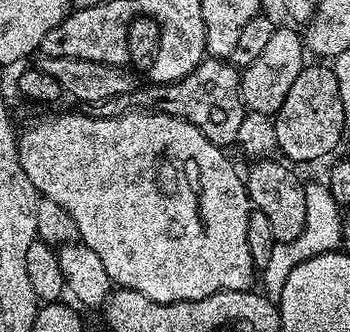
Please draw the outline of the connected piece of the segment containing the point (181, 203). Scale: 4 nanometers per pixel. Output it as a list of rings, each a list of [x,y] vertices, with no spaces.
[[[133,109],[123,115],[56,115],[53,119],[40,119],[33,127],[28,127],[18,135],[20,160],[22,169],[26,169],[26,177],[34,185],[34,189],[45,199],[58,201],[62,209],[74,217],[74,225],[78,225],[79,242],[84,243],[106,265],[106,273],[110,273],[113,284],[117,288],[134,289],[150,301],[159,303],[177,303],[178,301],[198,301],[210,297],[219,291],[251,291],[258,279],[258,269],[250,257],[250,245],[246,241],[246,225],[250,200],[245,180],[236,172],[236,167],[227,159],[225,148],[214,145],[190,121],[163,115],[160,111],[142,111]]]

